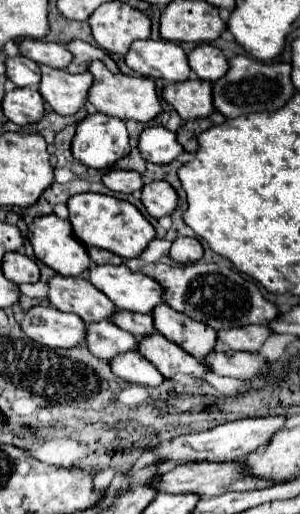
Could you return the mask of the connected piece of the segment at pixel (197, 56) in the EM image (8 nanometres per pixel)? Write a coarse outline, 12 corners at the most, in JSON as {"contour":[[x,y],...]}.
{"contour":[[203,43],[189,53],[199,79],[215,83],[229,71],[221,49]]}

